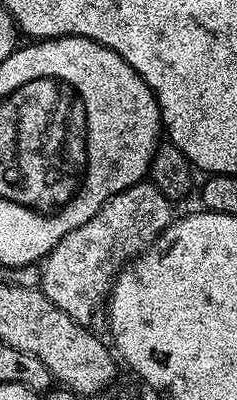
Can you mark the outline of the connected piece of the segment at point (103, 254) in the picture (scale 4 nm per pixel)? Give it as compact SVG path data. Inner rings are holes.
M151 182L133 184L127 190L112 196L91 219L83 222L83 226L71 230L71 234L64 236L45 257L40 265L41 276L39 272L39 287L43 295L51 298L51 302L59 306L59 310L63 310L63 314L70 316L75 322L86 326L92 325L92 320L100 312L102 315L107 293L116 280L117 273L140 256L174 219L175 212L169 208L172 208L170 200Z

